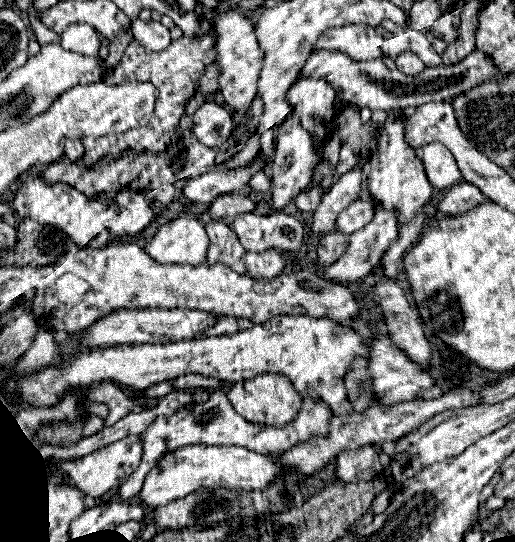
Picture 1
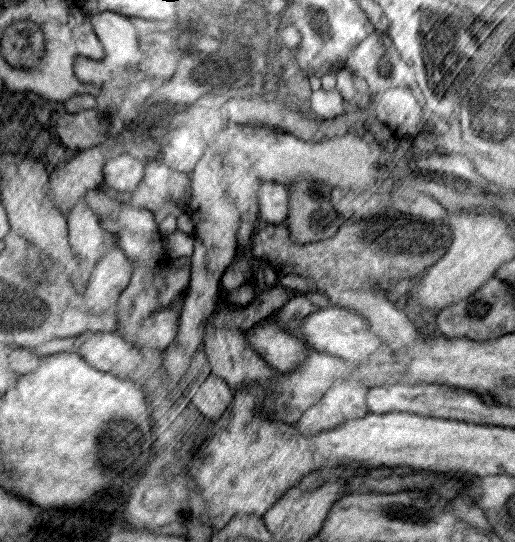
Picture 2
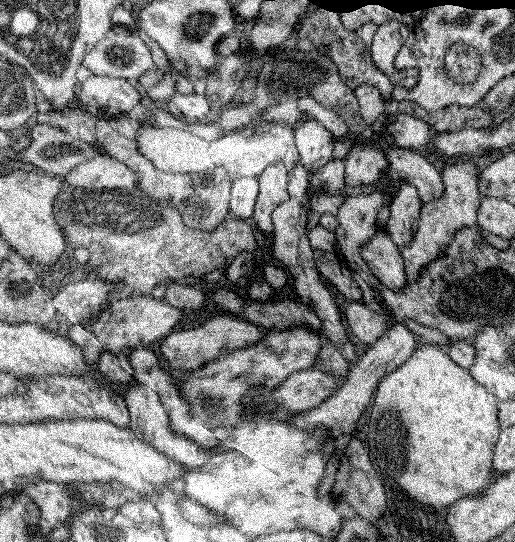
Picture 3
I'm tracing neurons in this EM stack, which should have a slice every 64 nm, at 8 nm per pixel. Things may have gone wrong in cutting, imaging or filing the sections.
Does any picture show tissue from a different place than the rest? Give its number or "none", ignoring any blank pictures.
none

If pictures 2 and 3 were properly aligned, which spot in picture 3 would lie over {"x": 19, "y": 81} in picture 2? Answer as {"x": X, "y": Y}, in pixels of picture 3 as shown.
{"x": 463, "y": 97}

